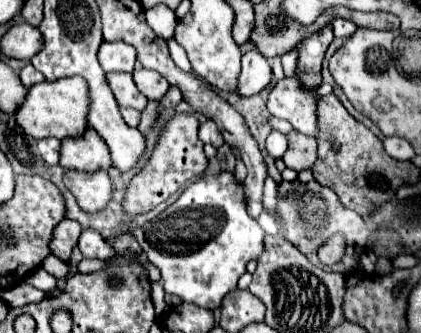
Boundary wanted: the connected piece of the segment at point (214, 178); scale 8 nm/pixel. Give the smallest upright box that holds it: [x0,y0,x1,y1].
[133,171,265,309]

